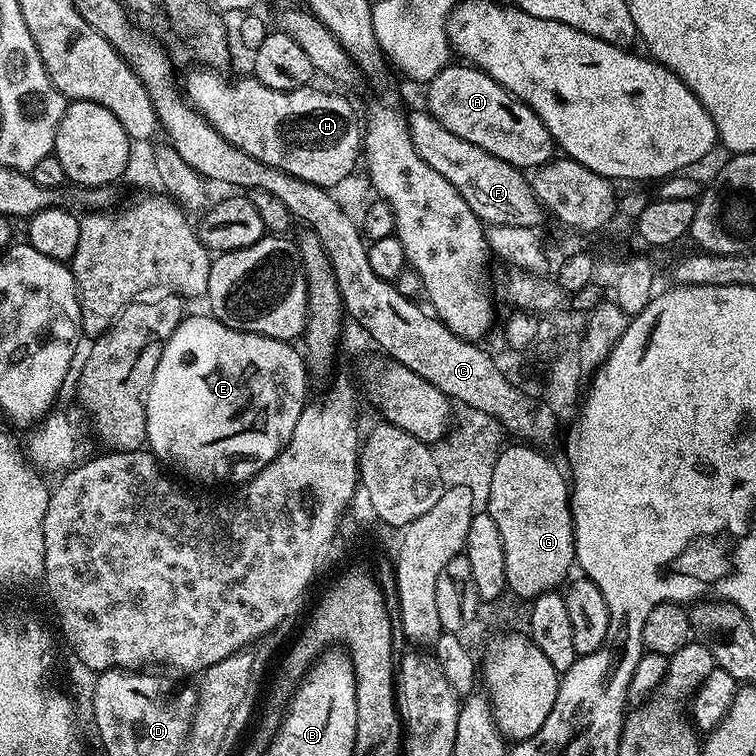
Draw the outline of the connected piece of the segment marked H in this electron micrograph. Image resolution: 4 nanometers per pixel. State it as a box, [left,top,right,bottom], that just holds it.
[182,66,362,189]

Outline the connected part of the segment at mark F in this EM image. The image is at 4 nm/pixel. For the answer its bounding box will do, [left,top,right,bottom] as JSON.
[406,110,546,229]

